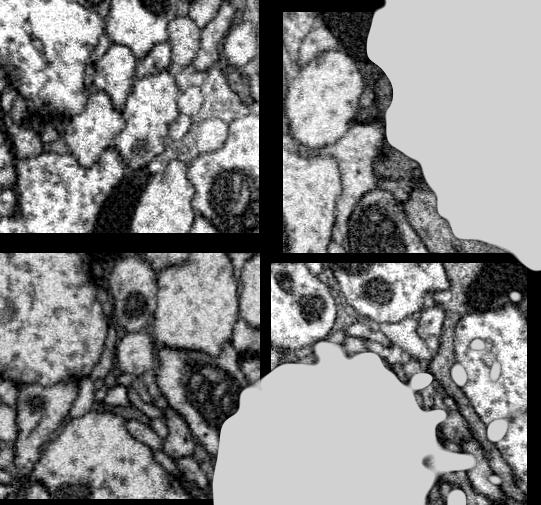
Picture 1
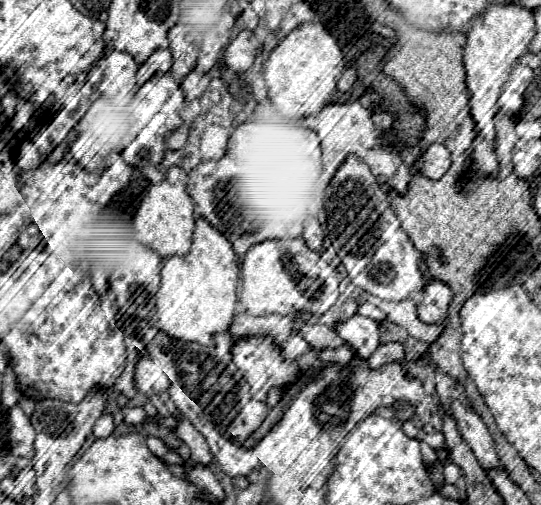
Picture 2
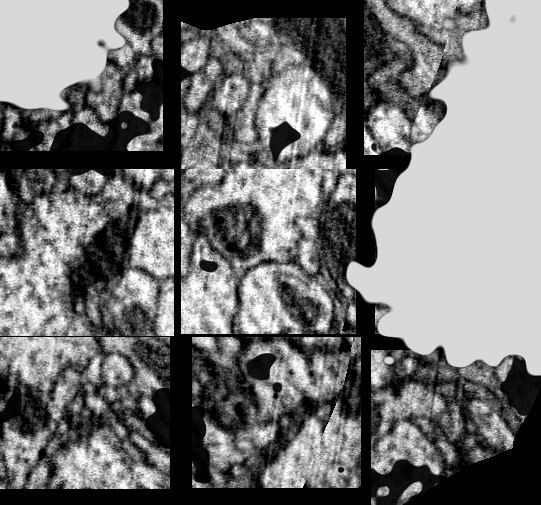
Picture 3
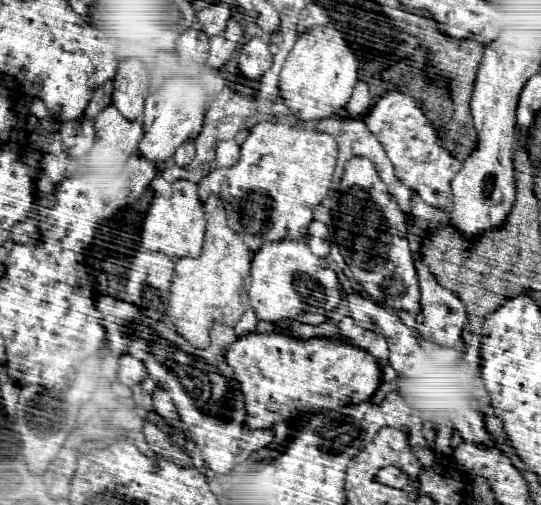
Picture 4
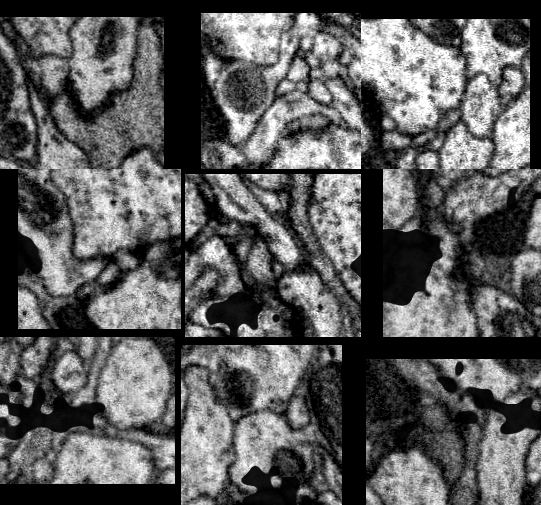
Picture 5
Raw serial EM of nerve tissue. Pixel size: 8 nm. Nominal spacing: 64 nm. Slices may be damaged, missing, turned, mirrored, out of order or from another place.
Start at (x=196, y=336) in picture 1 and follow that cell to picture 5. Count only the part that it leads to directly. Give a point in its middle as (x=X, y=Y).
(x=192, y=462)

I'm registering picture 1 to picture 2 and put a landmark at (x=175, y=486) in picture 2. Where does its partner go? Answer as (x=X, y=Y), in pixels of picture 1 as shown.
(x=153, y=468)

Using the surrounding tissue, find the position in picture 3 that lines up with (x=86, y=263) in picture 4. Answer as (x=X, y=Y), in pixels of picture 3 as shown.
(x=71, y=280)

